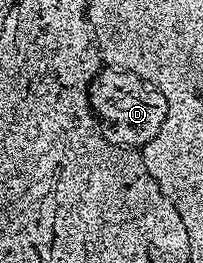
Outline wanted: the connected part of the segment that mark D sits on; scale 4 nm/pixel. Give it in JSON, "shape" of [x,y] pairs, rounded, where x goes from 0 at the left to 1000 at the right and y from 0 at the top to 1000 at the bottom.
{"shape":[[[498,251],[433,327],[433,365],[483,490],[562,551],[709,567],[803,483],[813,494],[837,437],[833,373],[704,285],[640,278],[596,255]]]}

